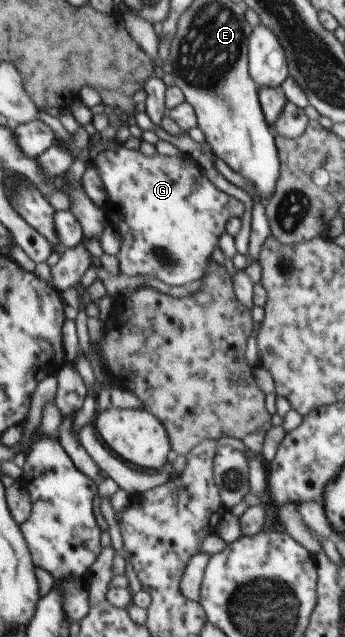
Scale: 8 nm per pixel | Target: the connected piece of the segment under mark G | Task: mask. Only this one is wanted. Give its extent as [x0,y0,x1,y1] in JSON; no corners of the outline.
[93,144,245,286]

